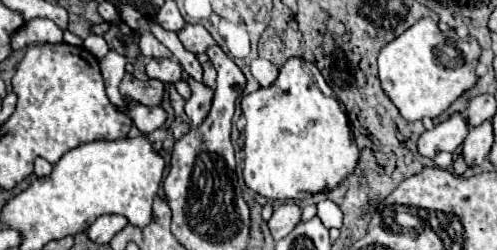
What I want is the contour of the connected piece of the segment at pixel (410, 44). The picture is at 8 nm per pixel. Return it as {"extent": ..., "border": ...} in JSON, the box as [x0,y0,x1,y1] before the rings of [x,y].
{"extent":[379,19,481,121],"border":[[[419,19],[403,35],[387,43],[379,53],[379,79],[383,91],[395,103],[407,121],[421,121],[423,117],[439,117],[447,107],[473,89],[477,83],[477,61],[481,47],[477,39],[461,39],[453,31],[441,31],[433,19]]]}

